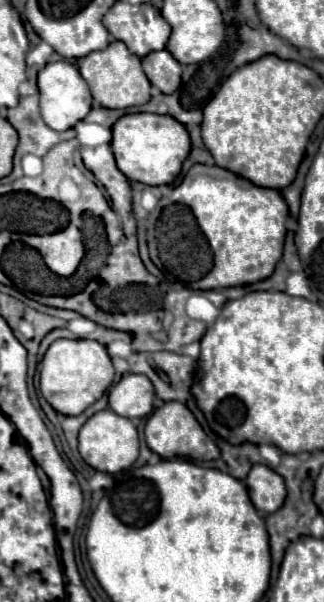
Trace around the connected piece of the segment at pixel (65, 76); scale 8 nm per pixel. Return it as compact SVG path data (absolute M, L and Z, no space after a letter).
M57 61L57 63L47 63L37 77L39 93L41 93L41 117L43 121L55 129L55 131L67 131L75 127L85 115L91 111L91 93L87 89L87 83L79 75L79 69L69 63L69 61Z

